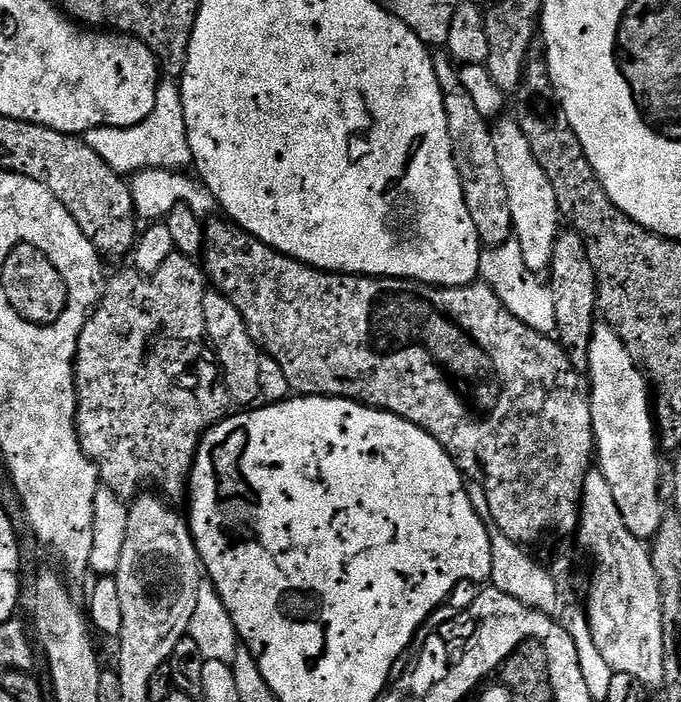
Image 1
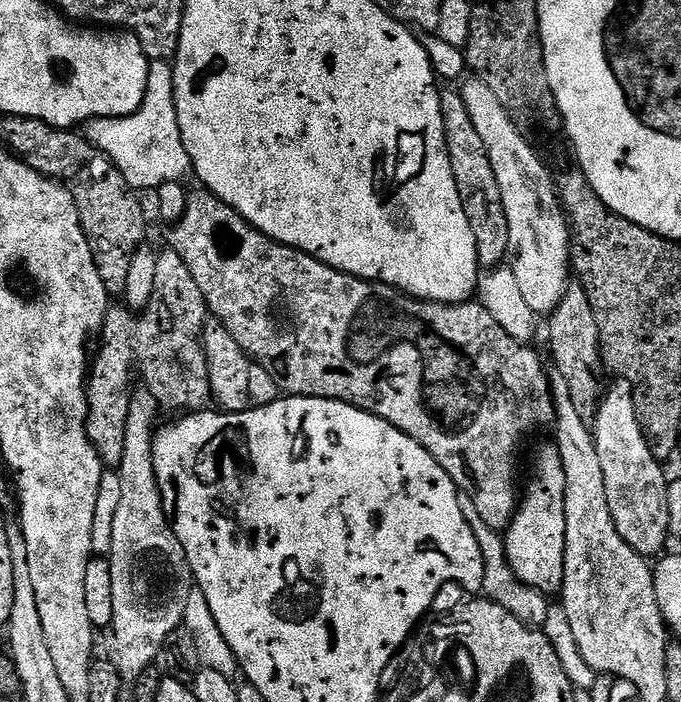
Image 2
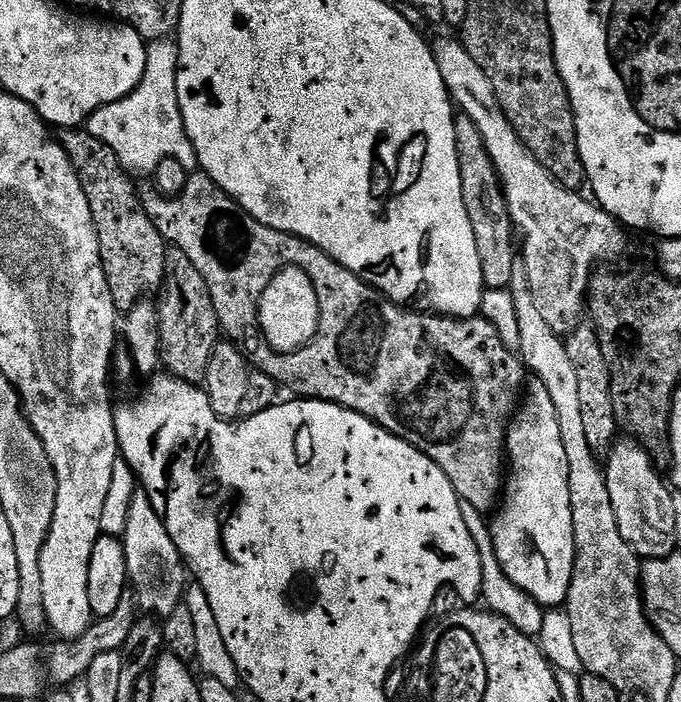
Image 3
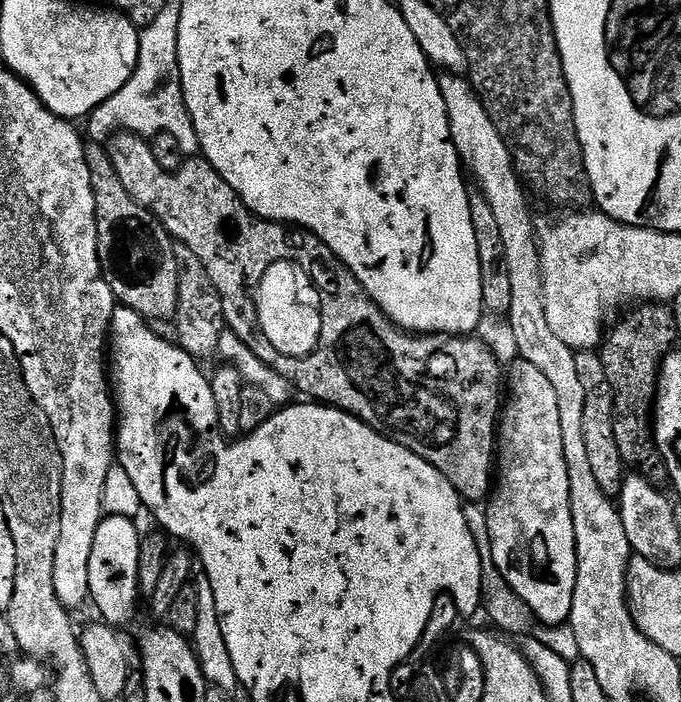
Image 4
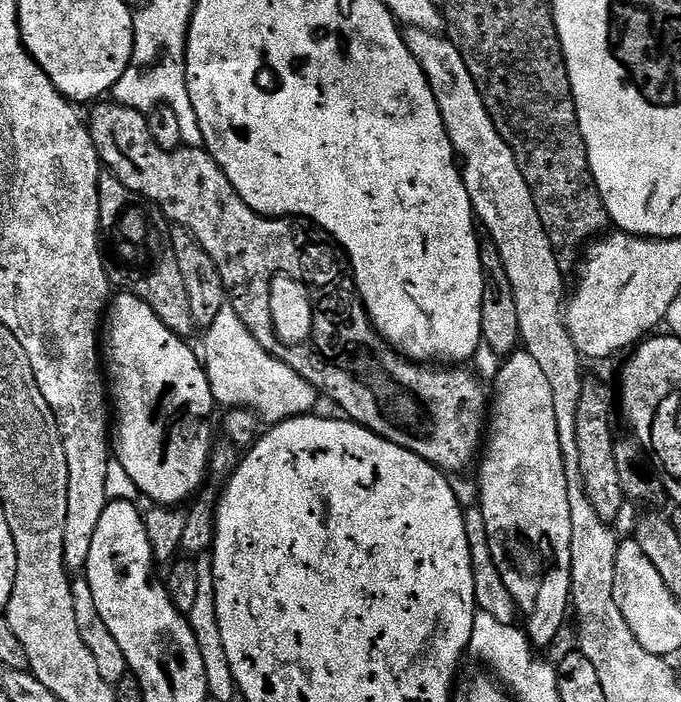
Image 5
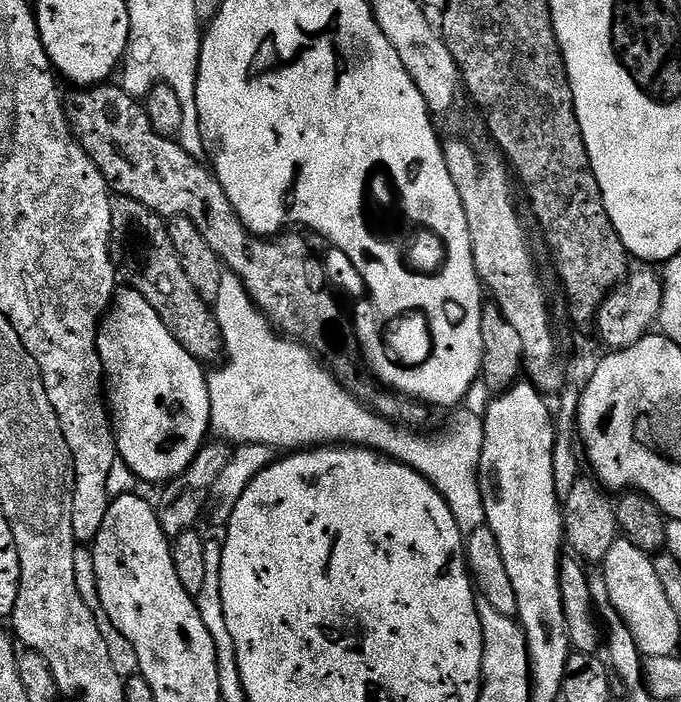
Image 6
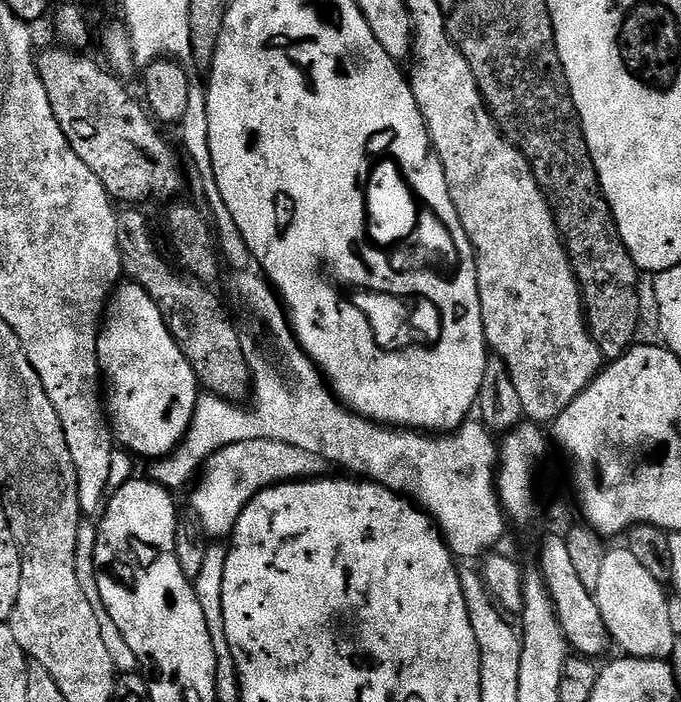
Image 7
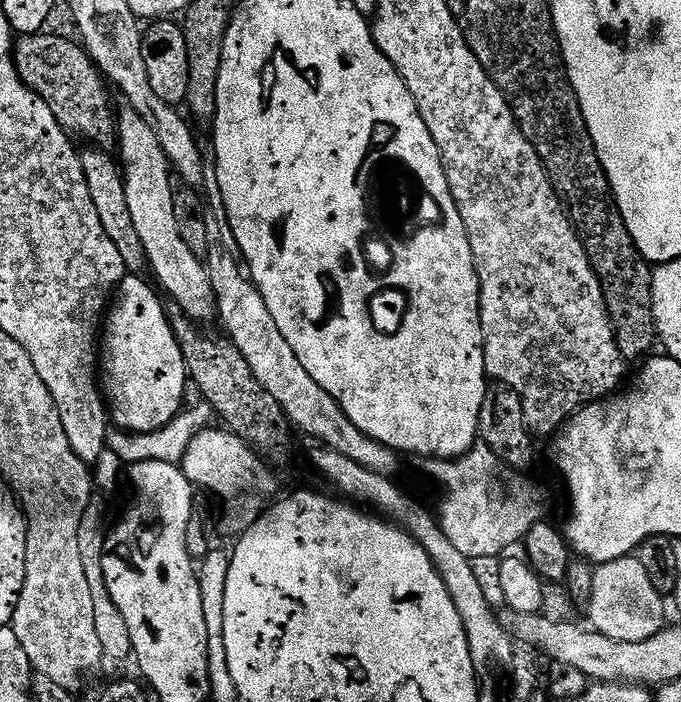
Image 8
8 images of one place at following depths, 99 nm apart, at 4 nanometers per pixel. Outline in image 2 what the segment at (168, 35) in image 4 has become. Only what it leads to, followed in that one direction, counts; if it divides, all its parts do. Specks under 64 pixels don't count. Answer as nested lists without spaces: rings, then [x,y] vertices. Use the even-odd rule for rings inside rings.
[[[154,60],[148,66],[146,82],[146,98],[142,106],[129,116],[107,116],[97,120],[89,120],[83,125],[82,134],[98,150],[102,150],[118,166],[122,178],[133,190],[140,188],[159,189],[166,182],[184,182],[187,176],[193,175],[190,154],[186,154],[186,146],[182,142],[182,130],[178,130],[178,110],[174,106],[174,74],[172,64],[167,60]]]

